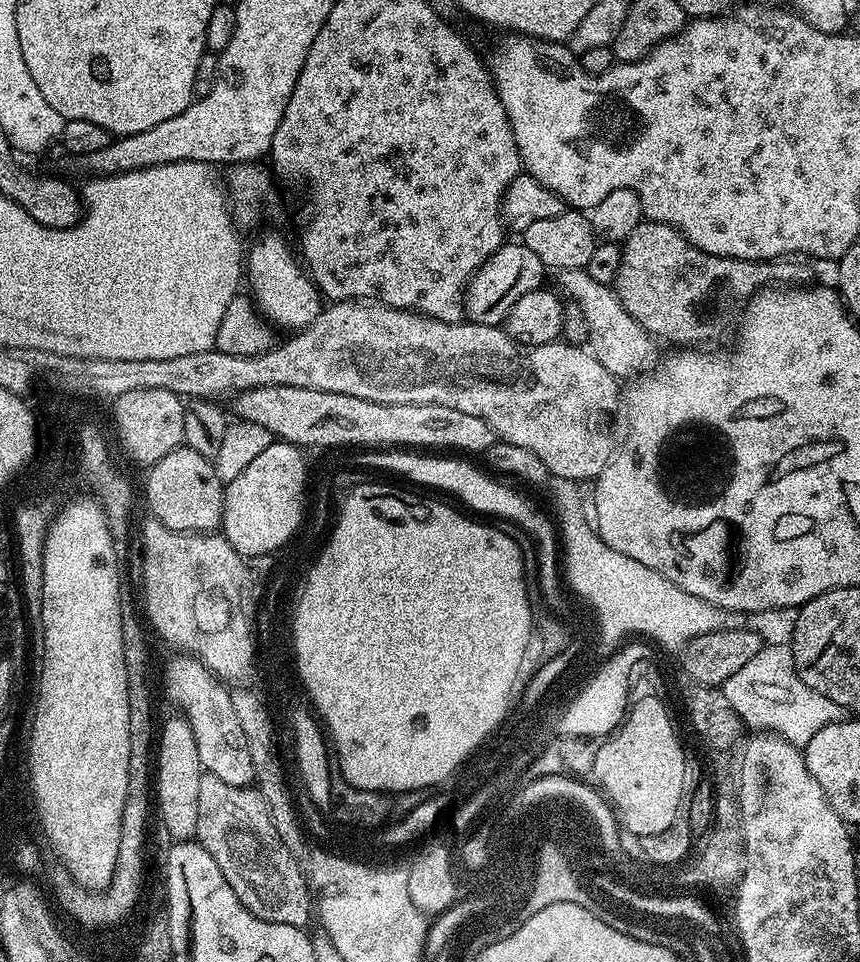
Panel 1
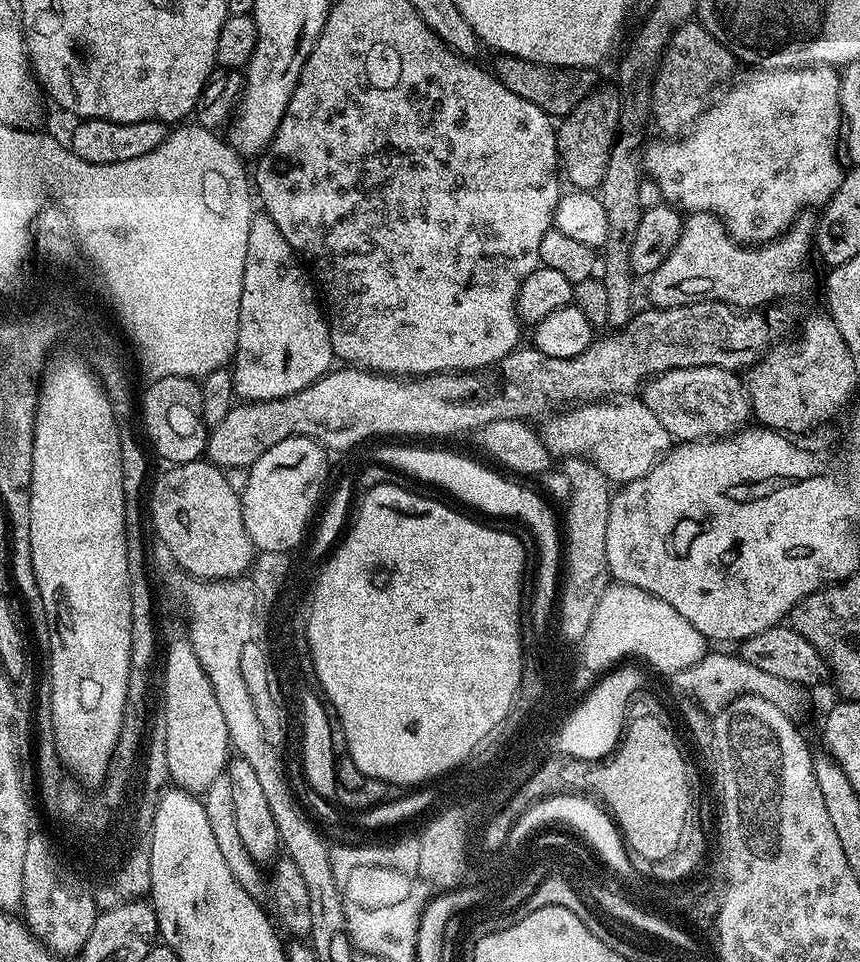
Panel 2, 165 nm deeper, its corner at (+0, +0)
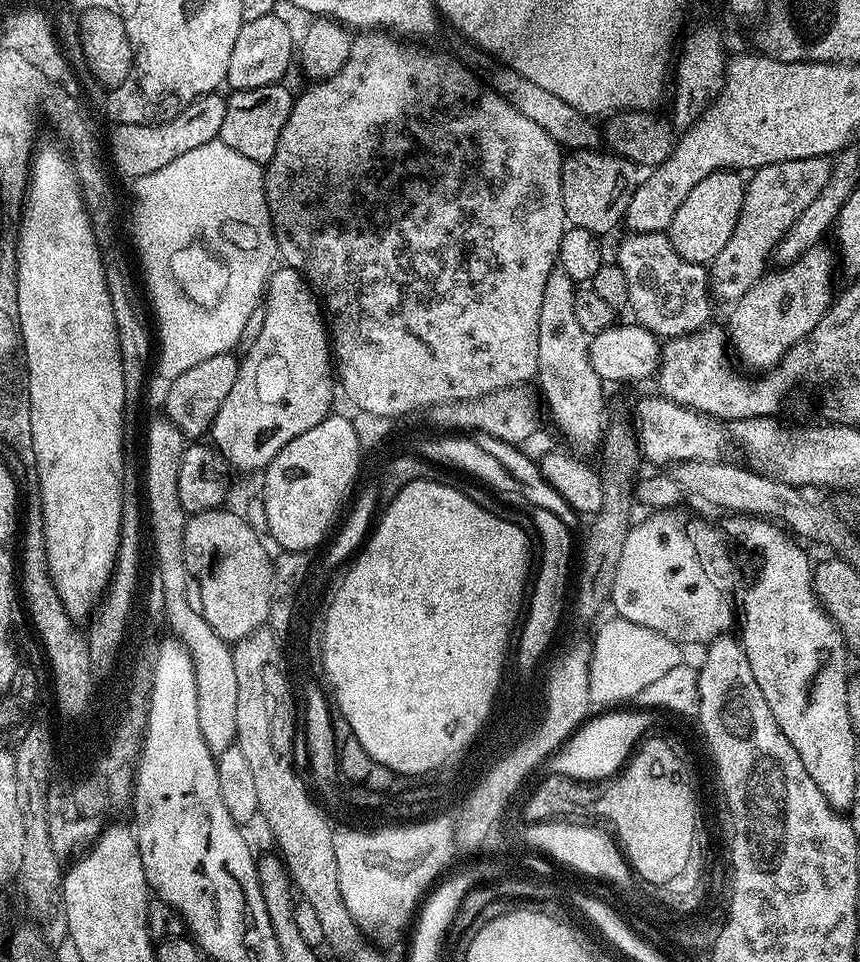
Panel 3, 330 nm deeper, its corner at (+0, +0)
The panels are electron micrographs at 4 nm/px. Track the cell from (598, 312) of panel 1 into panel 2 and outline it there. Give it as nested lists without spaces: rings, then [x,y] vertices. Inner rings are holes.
[[[718,366],[675,368],[647,381],[642,388],[642,399],[647,408],[654,410],[658,422],[666,426],[673,441],[703,442],[709,438],[724,438],[743,429],[750,420],[748,389],[745,381],[736,376],[739,375],[733,369]]]

